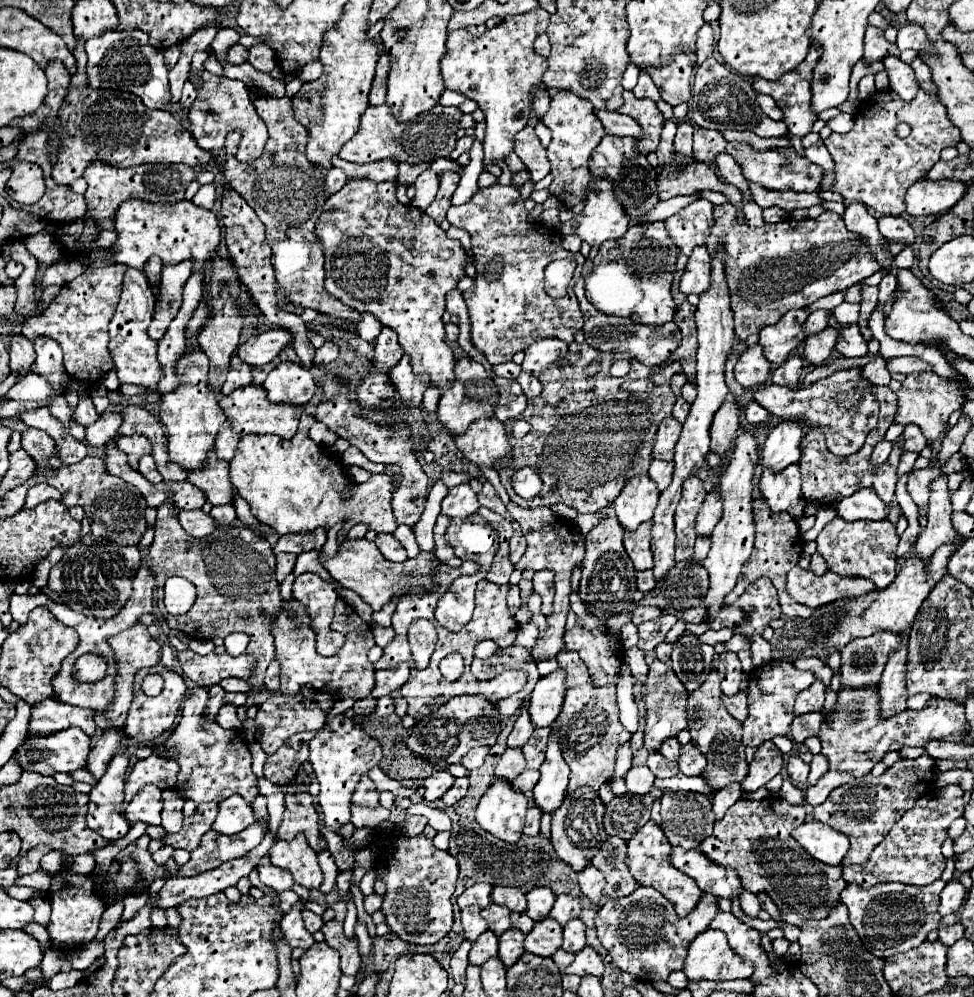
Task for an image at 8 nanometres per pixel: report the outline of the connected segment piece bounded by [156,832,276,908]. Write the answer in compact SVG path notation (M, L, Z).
M268 832L268 834L266 834L266 840L262 840L262 844L260 844L258 848L254 848L254 852L248 852L246 856L242 856L242 858L238 858L238 860L226 862L226 864L222 864L222 866L214 868L214 870L208 870L208 872L198 874L198 876L192 876L192 878L180 878L180 876L174 876L174 878L166 880L164 888L158 892L156 904L158 904L160 908L170 908L170 906L180 906L182 902L192 900L192 898L206 898L206 896L210 896L210 894L224 892L228 886L234 886L234 884L238 884L240 878L248 876L248 874L258 866L260 858L268 854L268 850L274 846L274 842L276 842L274 836Z

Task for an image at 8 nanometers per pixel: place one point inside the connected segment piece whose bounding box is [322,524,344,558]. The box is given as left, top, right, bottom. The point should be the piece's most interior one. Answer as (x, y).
(329, 548)

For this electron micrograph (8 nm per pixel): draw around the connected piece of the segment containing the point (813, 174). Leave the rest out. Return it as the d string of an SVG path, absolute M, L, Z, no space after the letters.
M728 142L726 152L734 156L734 160L740 164L744 176L748 182L754 182L762 188L768 190L776 190L776 192L816 192L820 188L820 180L822 180L822 168L818 164L812 164L808 158L800 156L798 152L794 152L794 148L774 148L774 150L766 150L766 152L756 152L752 146L748 144L740 144L740 142Z

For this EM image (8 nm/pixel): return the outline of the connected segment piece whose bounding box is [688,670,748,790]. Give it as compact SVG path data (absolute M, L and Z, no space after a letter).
M716 670L708 674L706 684L702 684L696 692L688 696L688 720L690 720L688 730L692 734L692 742L708 758L708 766L706 766L706 772L702 772L702 776L708 780L708 784L714 790L722 788L722 784L742 782L748 772L748 762L742 746L742 724L728 714L720 696L722 696L722 690L720 690L720 680Z

